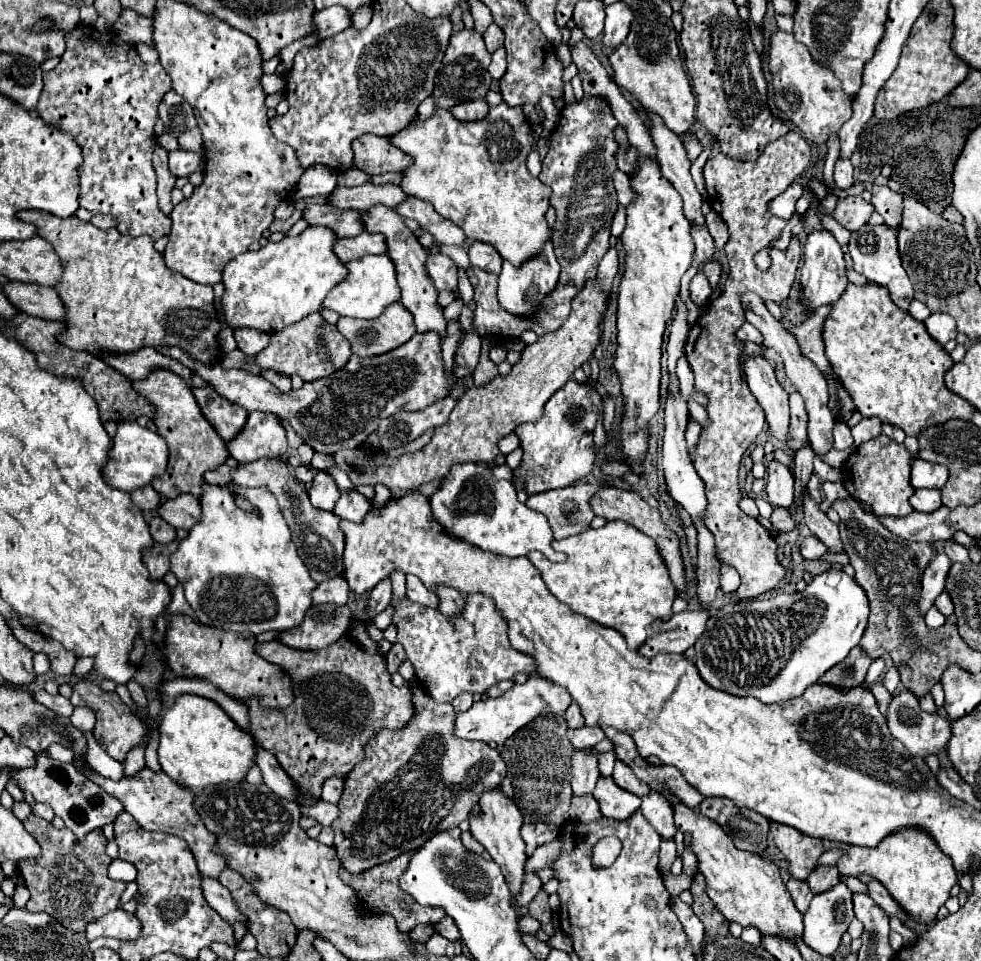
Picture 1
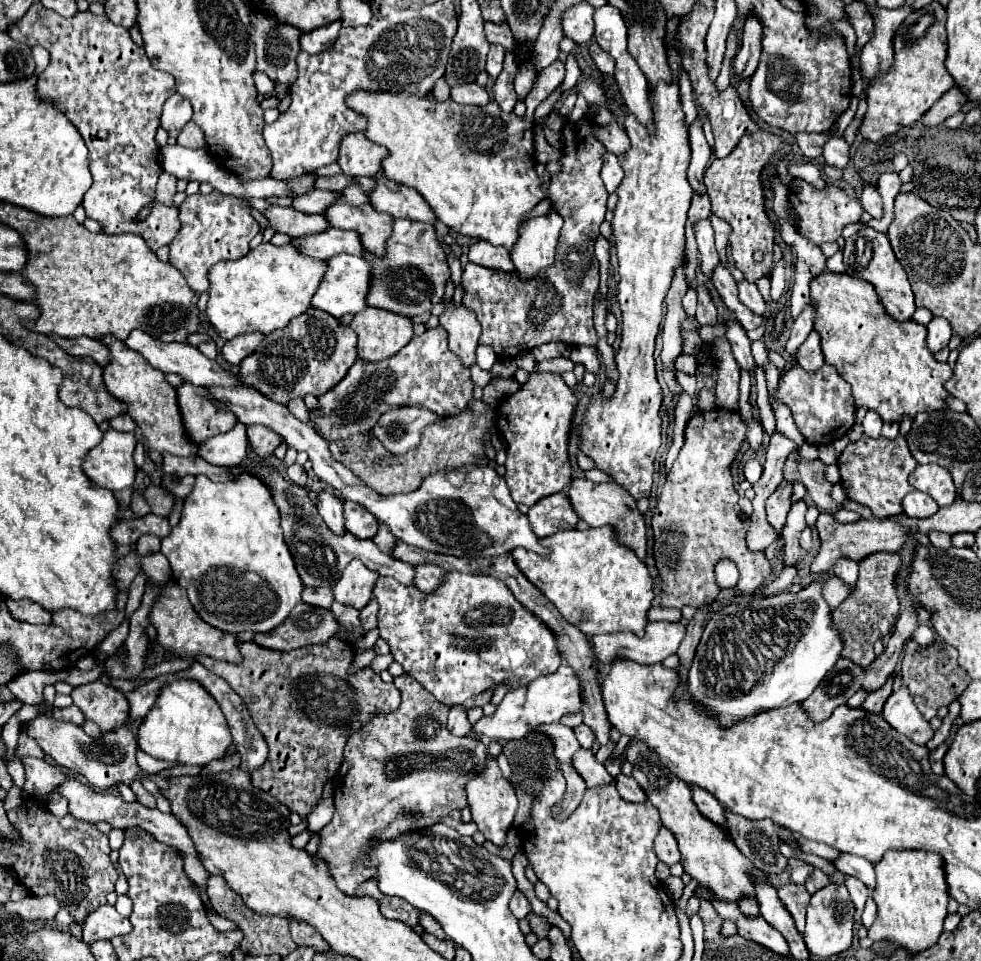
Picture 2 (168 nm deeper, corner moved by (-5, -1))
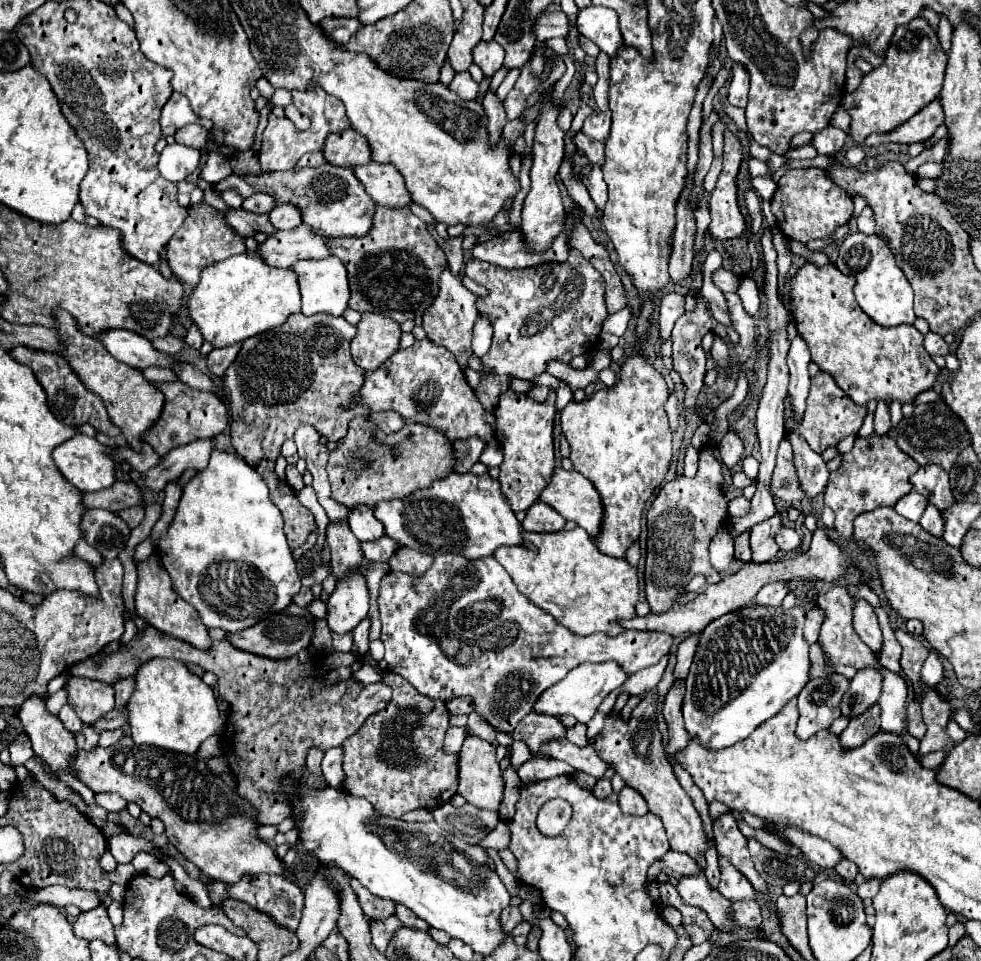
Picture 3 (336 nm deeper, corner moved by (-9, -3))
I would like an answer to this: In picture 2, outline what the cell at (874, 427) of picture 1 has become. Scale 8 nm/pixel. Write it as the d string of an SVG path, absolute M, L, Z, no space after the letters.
M870 410L870 412L866 414L866 418L864 418L862 426L864 426L864 434L866 434L866 436L870 436L870 438L880 438L882 418L880 418L876 412L872 412L872 410Z

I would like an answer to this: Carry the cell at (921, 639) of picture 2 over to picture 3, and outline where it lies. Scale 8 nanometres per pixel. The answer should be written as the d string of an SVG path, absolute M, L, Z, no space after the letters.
M932 650L920 670L920 682L926 688L936 690L936 686L942 682L942 662L938 658L938 654Z

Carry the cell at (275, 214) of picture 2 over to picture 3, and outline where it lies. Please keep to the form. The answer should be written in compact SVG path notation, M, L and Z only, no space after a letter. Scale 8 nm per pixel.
M234 208L222 214L224 214L224 220L230 222L234 232L242 232L242 236L254 236L256 232L266 232L266 234L276 232L276 228L270 224L266 214L252 214L252 212L234 210Z

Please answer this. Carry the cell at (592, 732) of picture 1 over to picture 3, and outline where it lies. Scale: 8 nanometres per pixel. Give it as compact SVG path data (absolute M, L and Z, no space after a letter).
M578 722L576 726L572 726L572 728L566 732L566 738L568 738L570 742L574 742L576 746L586 746L586 744L588 744L588 740L586 740L586 726Z

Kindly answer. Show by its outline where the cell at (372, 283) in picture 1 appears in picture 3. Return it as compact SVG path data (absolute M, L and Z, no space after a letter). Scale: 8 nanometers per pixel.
M322 258L322 260L300 260L298 264L292 264L290 270L298 276L300 292L302 292L302 314L312 316L318 312L326 312L332 316L342 316L342 312L348 308L348 298L350 298L350 288L348 288L348 278L344 264L334 258Z

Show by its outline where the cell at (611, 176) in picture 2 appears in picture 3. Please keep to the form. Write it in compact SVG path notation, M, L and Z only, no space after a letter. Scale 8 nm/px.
M578 132L574 136L574 142L576 142L576 148L582 150L590 162L602 166L604 164L604 144L598 142L598 140L592 140L590 136L586 136L584 132Z

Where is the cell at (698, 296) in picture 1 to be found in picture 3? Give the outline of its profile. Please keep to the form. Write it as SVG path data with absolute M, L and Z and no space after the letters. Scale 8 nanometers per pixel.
M676 292L664 294L660 298L658 312L660 312L660 318L658 318L660 336L662 336L662 340L666 340L666 338L670 338L670 332L674 328L674 322L684 314L684 296L680 296Z

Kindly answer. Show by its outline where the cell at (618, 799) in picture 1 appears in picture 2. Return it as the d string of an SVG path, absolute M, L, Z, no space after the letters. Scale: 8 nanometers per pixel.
M580 750L574 756L574 766L578 770L578 774L584 778L588 788L598 788L598 786L608 786L612 782L610 774L606 772L606 768L596 762L592 750Z

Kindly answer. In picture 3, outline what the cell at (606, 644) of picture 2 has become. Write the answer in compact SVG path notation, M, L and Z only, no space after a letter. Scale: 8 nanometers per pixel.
M440 554L434 558L434 564L422 576L388 572L380 584L378 608L382 620L380 640L384 642L386 648L384 660L388 664L388 670L406 678L420 694L432 700L448 702L456 696L470 696L474 700L474 712L482 714L482 718L498 732L514 732L516 724L528 712L532 712L534 700L538 700L538 696L546 688L562 680L566 672L572 670L574 666L588 660L590 662L616 660L628 674L634 674L642 668L658 664L658 660L670 652L674 642L670 634L638 632L638 630L628 630L614 638L602 632L578 636L560 622L556 622L552 616L548 616L542 608L534 606L526 596L522 596L512 584L506 570L492 556L486 556L486 560L470 560L466 556Z

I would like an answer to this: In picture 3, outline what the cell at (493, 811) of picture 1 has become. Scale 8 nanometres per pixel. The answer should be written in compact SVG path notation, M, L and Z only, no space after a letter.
M466 732L466 740L458 752L458 794L462 794L470 804L478 808L498 810L502 802L502 792L504 780L496 762L496 748L490 742Z

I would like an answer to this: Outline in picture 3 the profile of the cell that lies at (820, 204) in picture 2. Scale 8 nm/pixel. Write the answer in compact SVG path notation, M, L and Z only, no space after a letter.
M798 168L786 172L772 196L772 214L776 216L780 232L786 238L798 240L802 244L832 234L838 226L850 220L852 210L852 198L842 188L838 188L822 168Z

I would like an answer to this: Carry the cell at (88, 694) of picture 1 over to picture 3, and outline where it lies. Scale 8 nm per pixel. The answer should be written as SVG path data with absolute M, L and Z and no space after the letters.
M70 676L70 680L66 682L66 692L68 704L84 724L94 724L114 708L114 688L110 684Z

